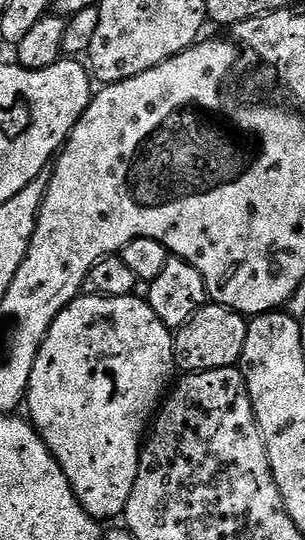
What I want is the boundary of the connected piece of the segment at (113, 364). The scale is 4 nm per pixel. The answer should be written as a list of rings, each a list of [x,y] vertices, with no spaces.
[[[80,295],[65,310],[61,310],[61,314],[57,314],[53,326],[49,326],[49,334],[37,354],[37,362],[33,362],[33,374],[29,378],[25,408],[31,411],[29,419],[35,429],[39,431],[39,437],[45,442],[45,446],[49,446],[53,458],[57,458],[65,478],[69,478],[69,486],[73,486],[73,494],[77,494],[83,509],[95,520],[106,522],[106,520],[113,519],[114,516],[122,517],[123,512],[127,509],[129,494],[133,494],[133,482],[137,478],[141,437],[148,431],[149,425],[172,383],[171,375],[176,375],[176,372],[175,337],[172,329],[166,328],[161,322],[161,318],[157,318],[157,314],[153,314],[146,299],[140,298],[138,295],[125,298],[97,298],[96,296]]]

